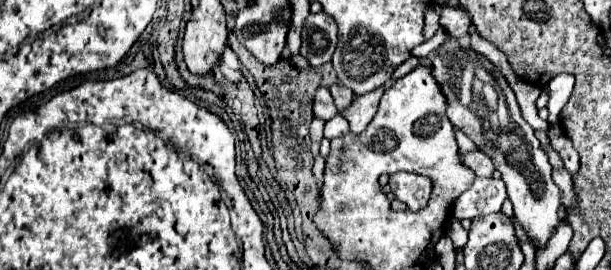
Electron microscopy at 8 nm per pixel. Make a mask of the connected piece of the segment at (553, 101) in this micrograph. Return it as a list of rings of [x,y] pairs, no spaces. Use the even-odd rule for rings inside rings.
[[[565,73],[555,76],[548,83],[548,88],[550,90],[550,97],[547,104],[550,113],[548,121],[550,128],[553,128],[553,130],[559,130],[559,128],[561,128],[561,132],[563,132],[561,123],[559,122],[559,114],[568,102],[574,89],[574,85],[574,76]]]

